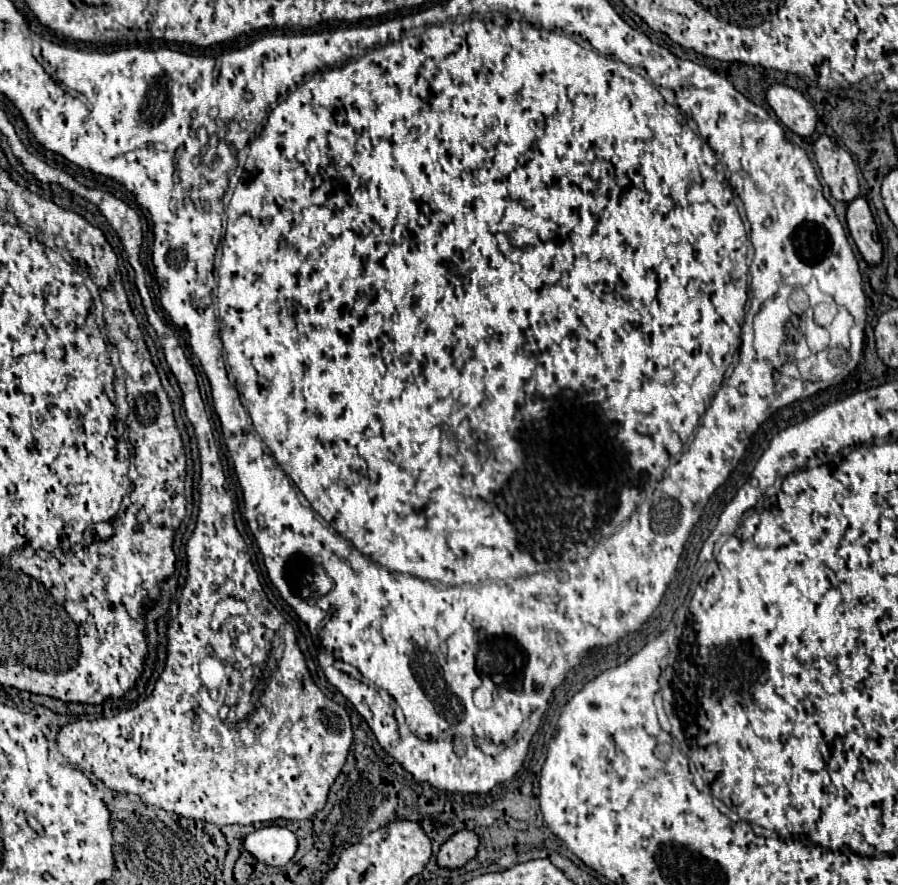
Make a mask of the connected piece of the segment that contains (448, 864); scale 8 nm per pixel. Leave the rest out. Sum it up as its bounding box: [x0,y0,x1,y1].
[438,830,480,868]

